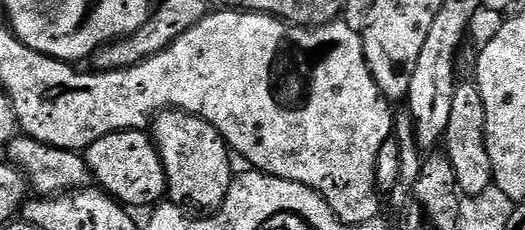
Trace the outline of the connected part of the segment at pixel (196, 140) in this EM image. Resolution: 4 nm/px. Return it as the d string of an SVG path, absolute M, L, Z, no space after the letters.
M166 108L151 121L151 135L161 155L168 203L190 214L213 214L221 207L235 175L229 161L231 149L225 139L200 116Z

